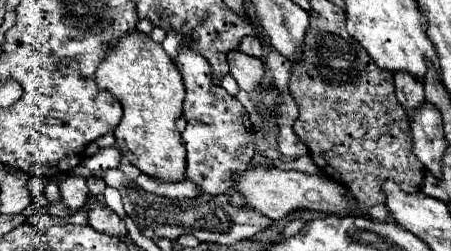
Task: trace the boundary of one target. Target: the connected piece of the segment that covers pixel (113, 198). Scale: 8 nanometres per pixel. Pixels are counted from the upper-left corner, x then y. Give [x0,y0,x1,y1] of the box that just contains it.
[103,187,126,219]

